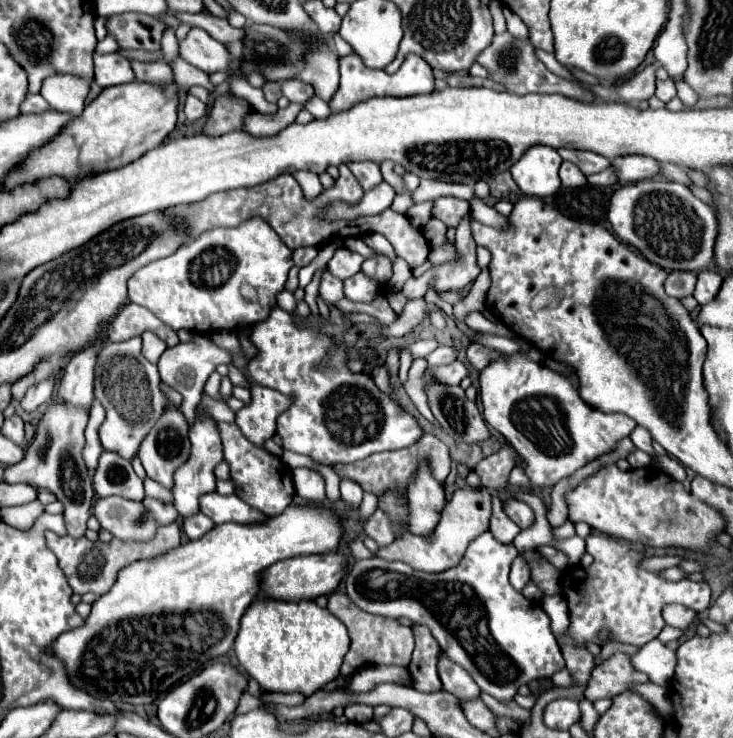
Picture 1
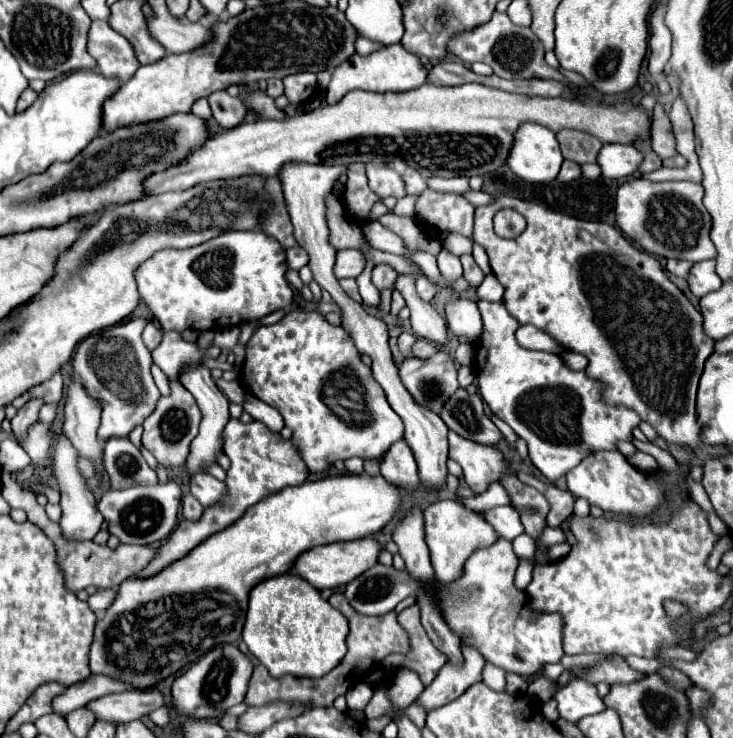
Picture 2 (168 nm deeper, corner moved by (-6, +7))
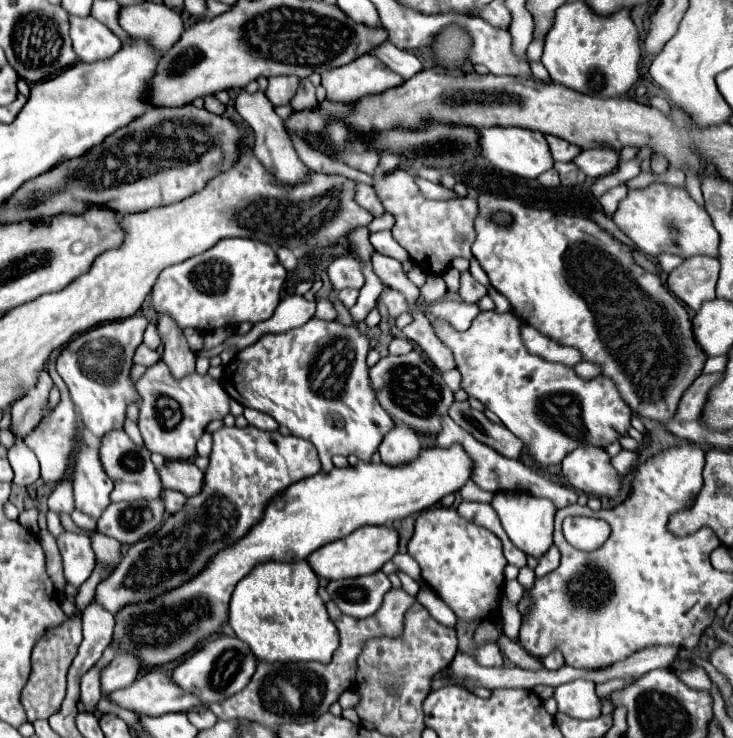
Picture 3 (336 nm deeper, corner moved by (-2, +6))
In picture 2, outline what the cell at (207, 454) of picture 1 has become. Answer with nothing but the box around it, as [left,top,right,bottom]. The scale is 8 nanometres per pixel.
[180,363,230,475]

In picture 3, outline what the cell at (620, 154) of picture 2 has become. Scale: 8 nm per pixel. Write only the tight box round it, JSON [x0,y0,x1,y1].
[574,148,620,178]

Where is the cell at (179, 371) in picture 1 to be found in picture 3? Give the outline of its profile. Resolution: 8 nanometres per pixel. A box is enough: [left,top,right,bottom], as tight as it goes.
[134,346,160,366]

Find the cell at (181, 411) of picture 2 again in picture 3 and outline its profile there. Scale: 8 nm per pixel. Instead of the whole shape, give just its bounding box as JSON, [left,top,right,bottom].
[136,362,230,460]

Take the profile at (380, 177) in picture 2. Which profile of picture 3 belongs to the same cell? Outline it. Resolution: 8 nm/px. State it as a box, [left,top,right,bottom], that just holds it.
[374,170,478,274]

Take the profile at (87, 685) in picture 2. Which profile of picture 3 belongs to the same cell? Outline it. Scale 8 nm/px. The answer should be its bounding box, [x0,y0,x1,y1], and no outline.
[100,654,142,696]

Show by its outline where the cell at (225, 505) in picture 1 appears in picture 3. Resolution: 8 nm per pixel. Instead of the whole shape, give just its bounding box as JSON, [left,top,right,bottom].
[160,460,204,496]

